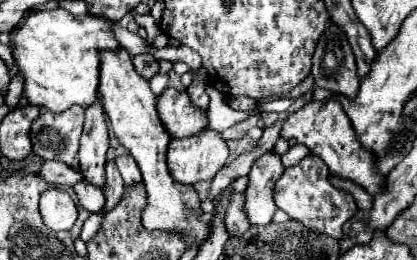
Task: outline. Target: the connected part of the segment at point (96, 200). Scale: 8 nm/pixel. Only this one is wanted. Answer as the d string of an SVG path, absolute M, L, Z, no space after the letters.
M82 181L82 183L78 183L76 187L74 187L74 191L76 191L76 195L78 195L78 201L80 201L80 205L84 205L86 207L86 211L90 211L90 213L100 213L102 209L104 209L104 195L102 195L102 191L98 189L98 187L92 187L88 181Z

